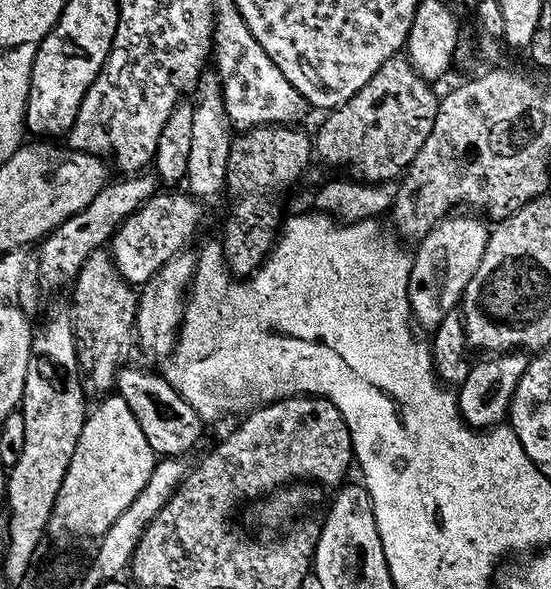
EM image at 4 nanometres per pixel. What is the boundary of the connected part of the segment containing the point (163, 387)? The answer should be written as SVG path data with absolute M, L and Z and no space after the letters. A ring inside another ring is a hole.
M124 368L116 375L115 389L122 396L122 400L126 400L130 412L134 412L134 420L138 420L143 434L146 435L146 444L150 444L150 448L157 456L184 456L187 450L192 450L199 444L206 426L205 419L200 418L198 412L190 408L190 404L186 404L184 397L166 381L163 373L150 374L146 370Z

